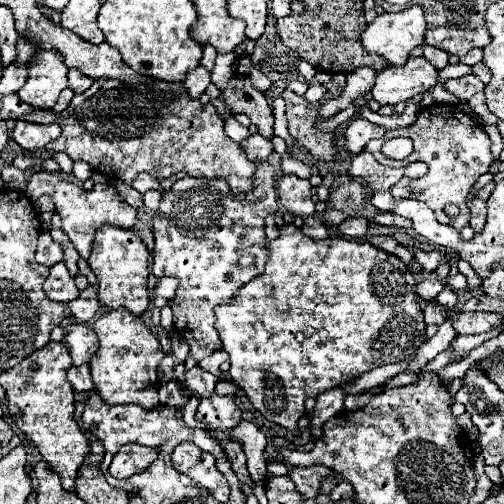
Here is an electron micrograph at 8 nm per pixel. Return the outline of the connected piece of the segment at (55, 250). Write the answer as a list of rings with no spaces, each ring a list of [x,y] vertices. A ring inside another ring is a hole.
[[[42,232],[38,238],[38,250],[36,250],[36,260],[44,266],[54,266],[56,262],[62,260],[62,248],[50,238],[50,232]]]

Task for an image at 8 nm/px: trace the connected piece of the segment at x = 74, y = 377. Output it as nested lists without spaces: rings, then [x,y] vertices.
[[[82,364],[82,366],[72,366],[68,370],[68,382],[72,384],[74,390],[78,392],[86,392],[86,390],[94,390],[92,378],[90,378],[90,366]]]

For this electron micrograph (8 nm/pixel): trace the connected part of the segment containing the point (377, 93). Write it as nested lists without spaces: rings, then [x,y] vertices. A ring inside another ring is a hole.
[[[408,58],[404,66],[386,66],[376,76],[372,98],[384,104],[398,104],[426,92],[438,82],[438,70],[424,58]]]

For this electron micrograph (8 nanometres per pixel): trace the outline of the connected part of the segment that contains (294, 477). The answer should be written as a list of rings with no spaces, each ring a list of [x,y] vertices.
[[[288,466],[290,472],[290,480],[296,484],[296,490],[302,492],[304,498],[314,498],[318,494],[318,480],[322,476],[326,476],[326,466],[308,466],[308,468],[296,468],[296,466]]]

